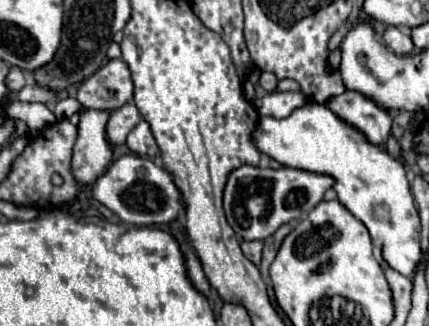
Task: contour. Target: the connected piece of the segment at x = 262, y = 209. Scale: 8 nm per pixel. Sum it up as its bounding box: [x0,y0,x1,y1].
[223,165,333,239]

